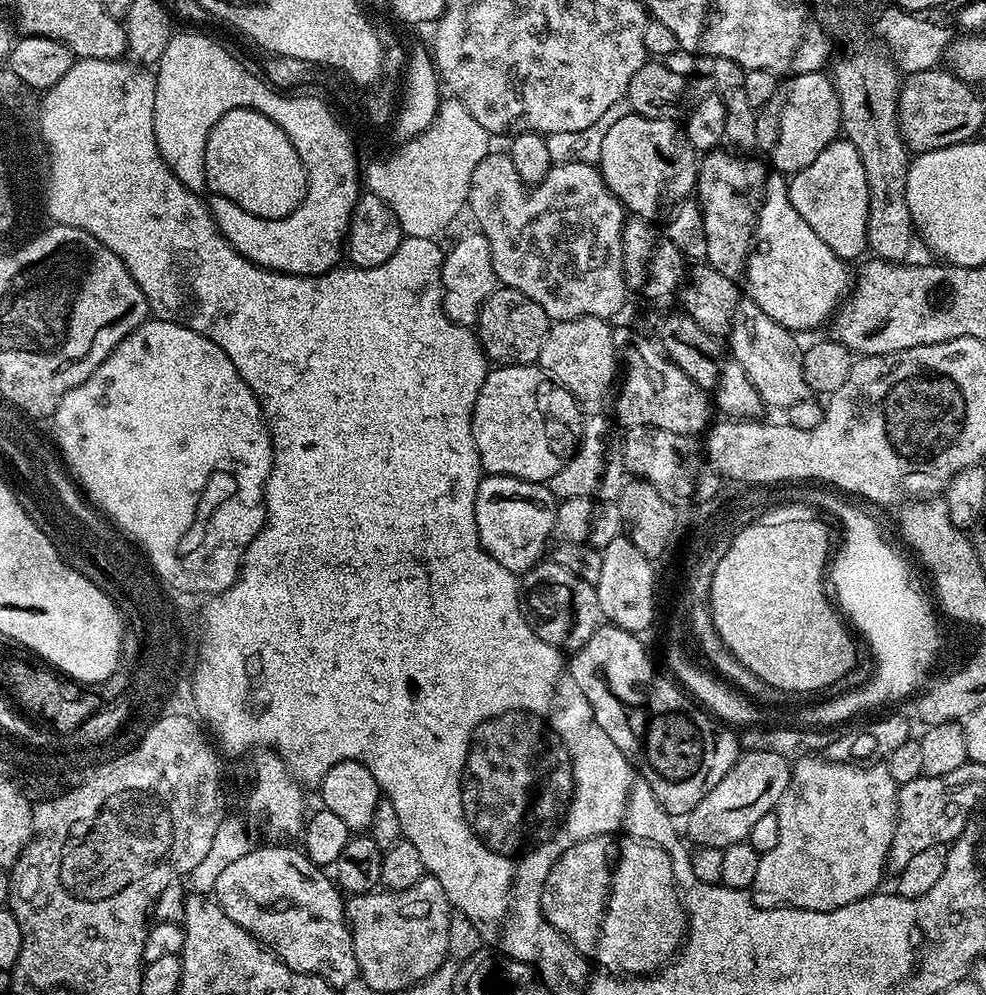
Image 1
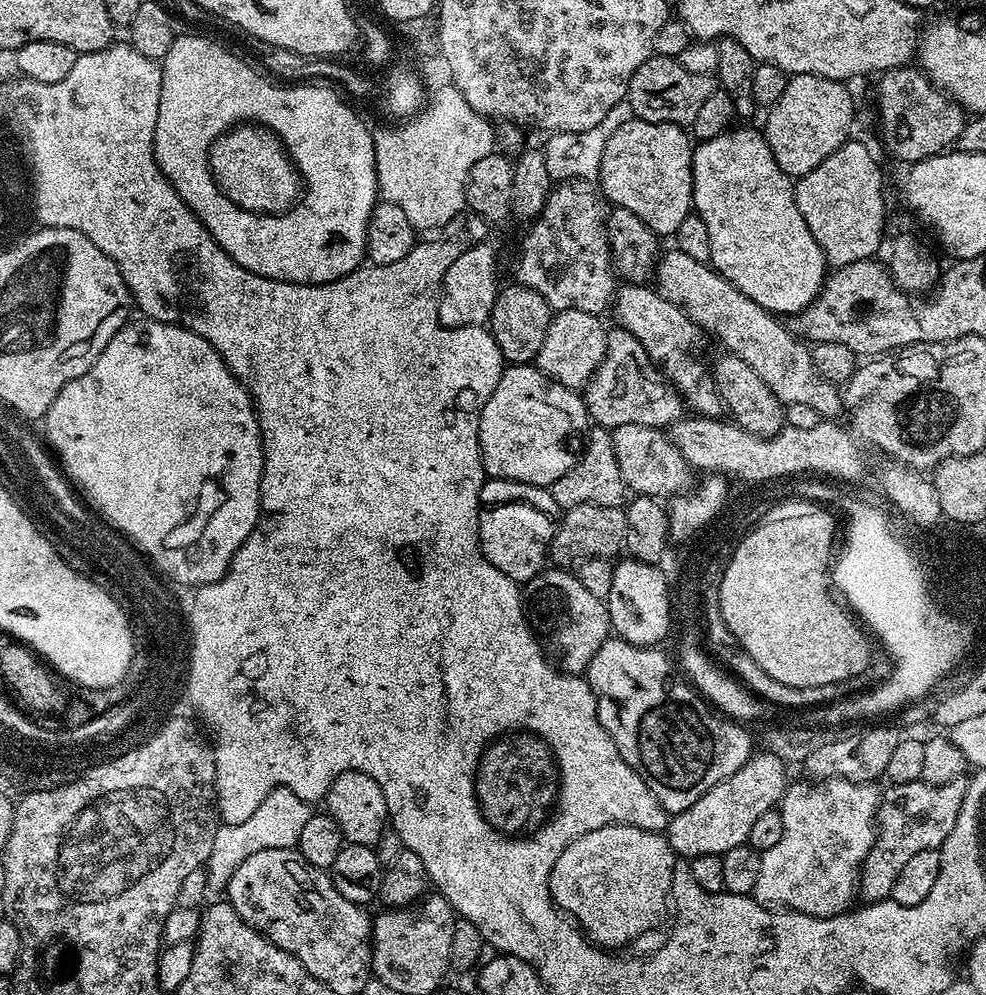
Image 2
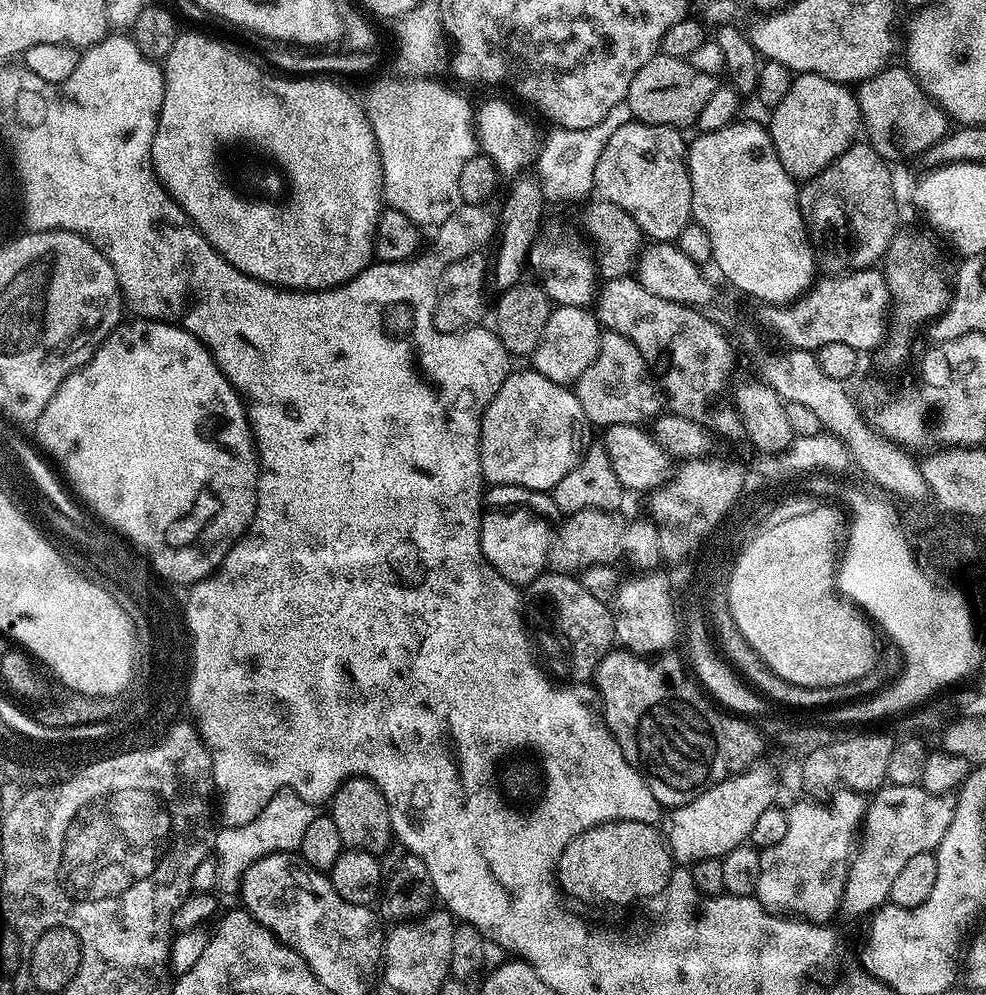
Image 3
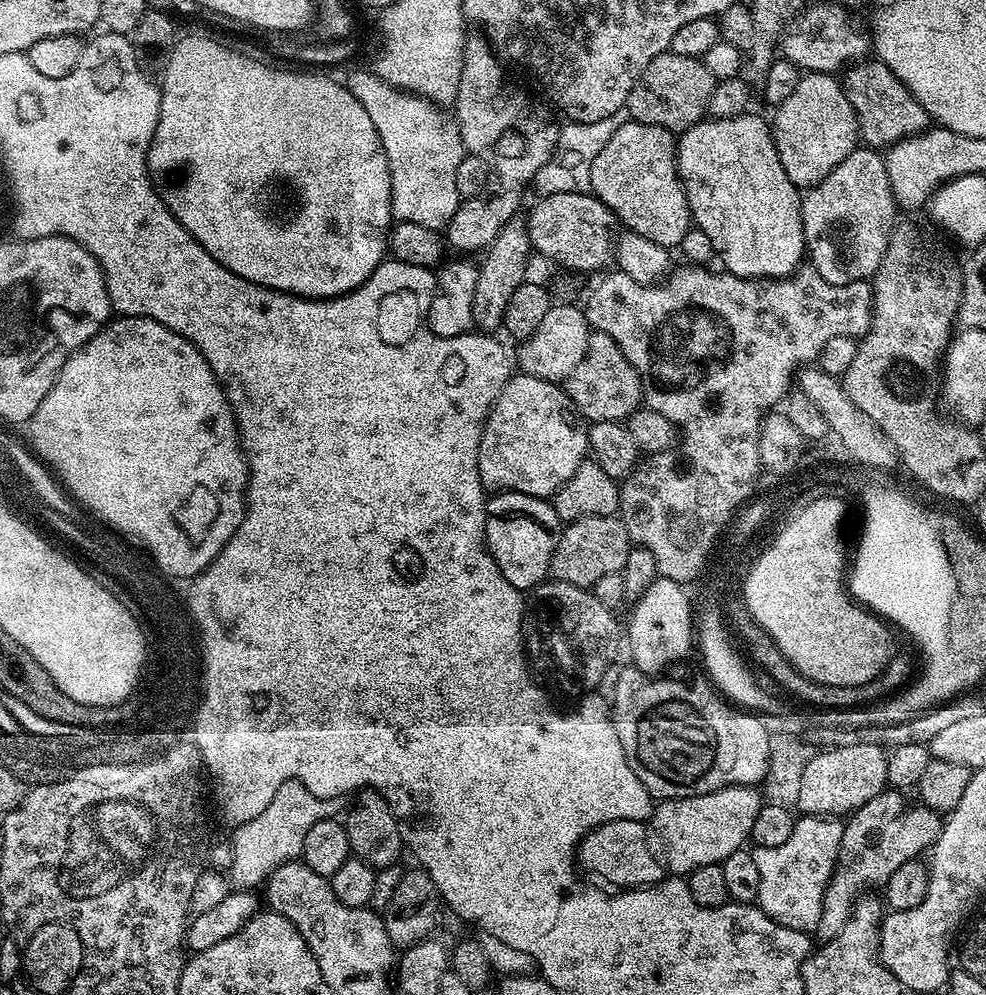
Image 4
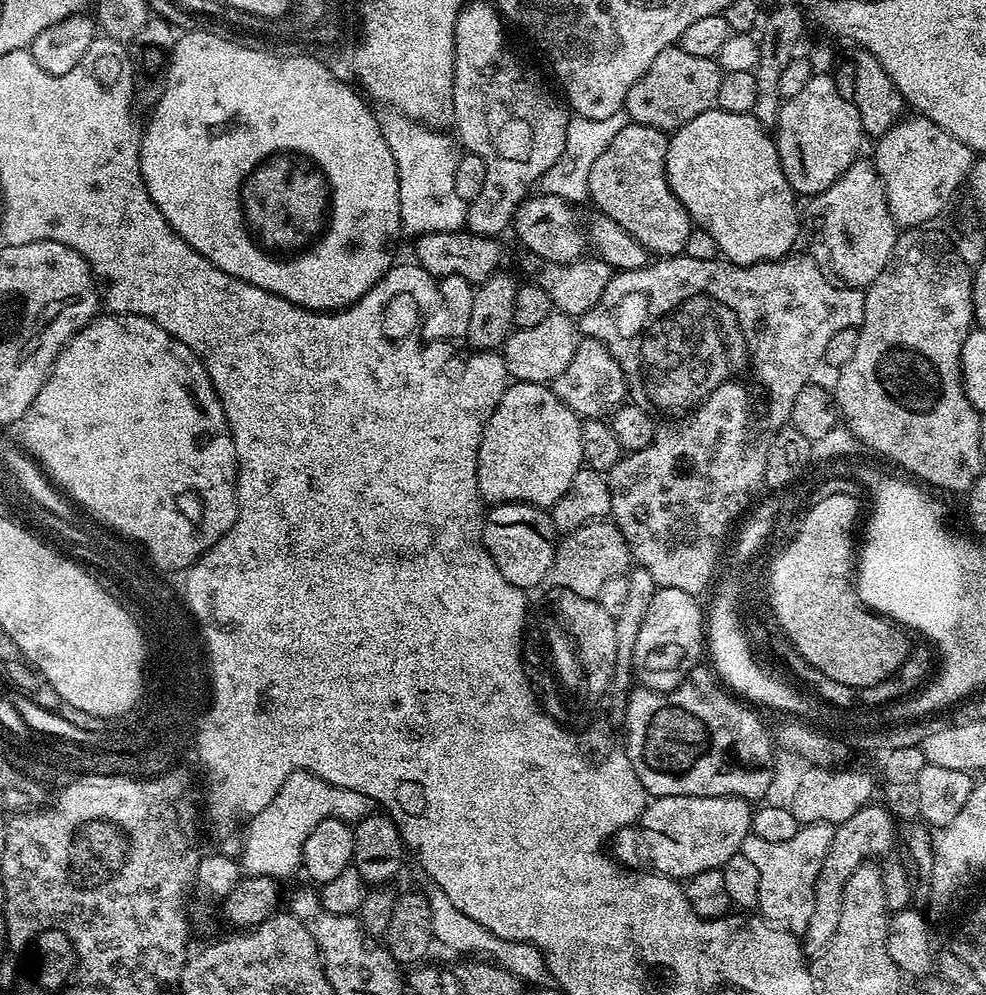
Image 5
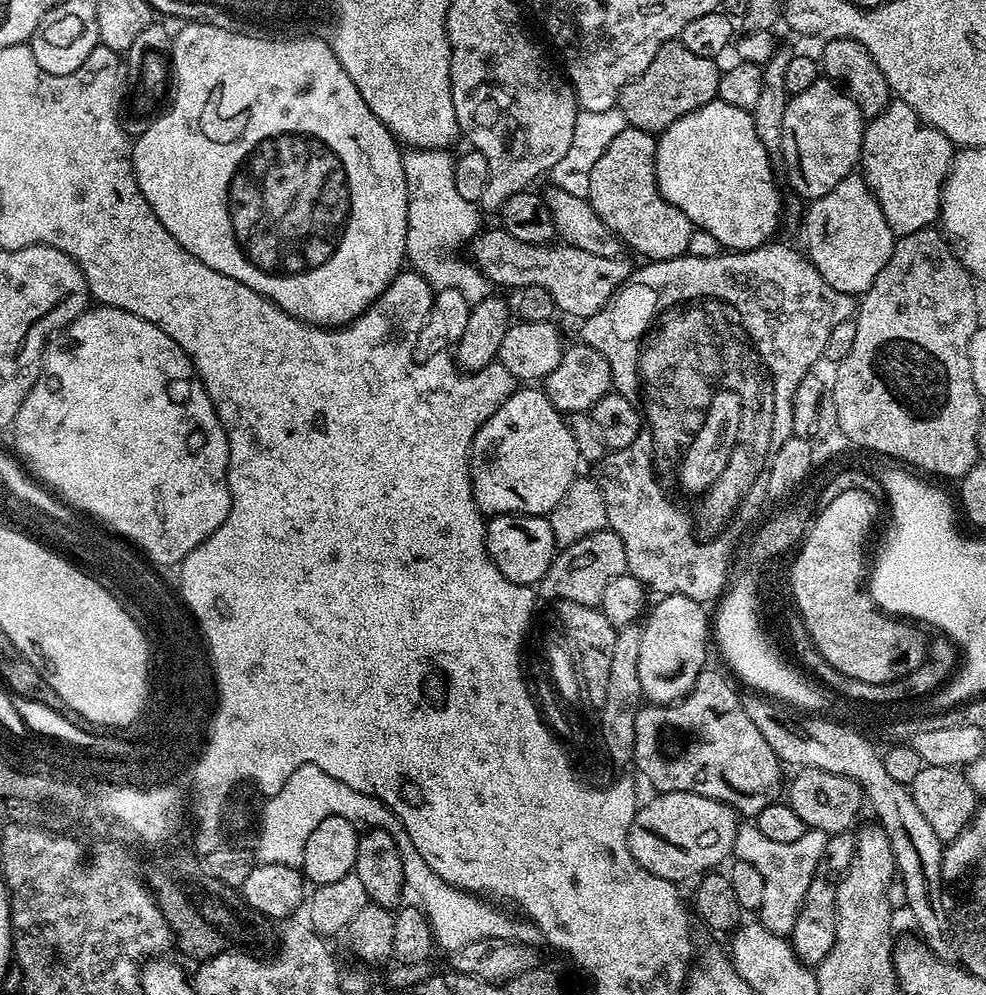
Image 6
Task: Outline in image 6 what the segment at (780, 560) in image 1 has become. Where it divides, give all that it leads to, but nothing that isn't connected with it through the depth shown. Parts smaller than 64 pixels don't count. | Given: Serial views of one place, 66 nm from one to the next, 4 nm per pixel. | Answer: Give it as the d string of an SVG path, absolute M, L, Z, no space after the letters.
M848 492L848 495L842 493L838 497L839 500L821 516L819 524L816 524L815 531L812 532L811 540L808 540L808 545L804 548L803 556L800 556L800 561L796 564L796 597L803 608L804 616L807 616L804 629L808 632L813 648L822 654L822 658L826 658L826 662L830 662L830 666L834 666L834 670L838 670L846 678L858 678L858 682L871 684L901 680L922 662L928 649L926 636L918 629L911 628L916 626L903 619L888 621L877 616L871 612L864 596L857 592L861 559L866 554L866 545L876 523L876 513L868 496Z

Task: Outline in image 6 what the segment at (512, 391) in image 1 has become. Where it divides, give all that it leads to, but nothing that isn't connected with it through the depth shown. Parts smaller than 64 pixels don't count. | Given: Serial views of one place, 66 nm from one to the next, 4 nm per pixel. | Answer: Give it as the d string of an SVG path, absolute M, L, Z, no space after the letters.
M520 386L517 387L516 393L510 398L506 398L506 402L502 402L502 406L498 406L498 410L494 410L488 414L486 422L482 422L482 426L478 430L478 434L474 434L474 442L472 443L472 454L468 458L470 466L470 474L472 475L472 493L476 499L476 507L481 513L493 516L542 516L547 517L549 512L554 510L554 506L558 506L558 501L562 498L562 494L566 494L566 490L570 490L570 482L574 482L578 475L578 469L581 467L580 451L574 442L574 434L570 434L570 426L566 419L565 413L557 410L550 402L550 398L546 398L546 394L536 386Z

